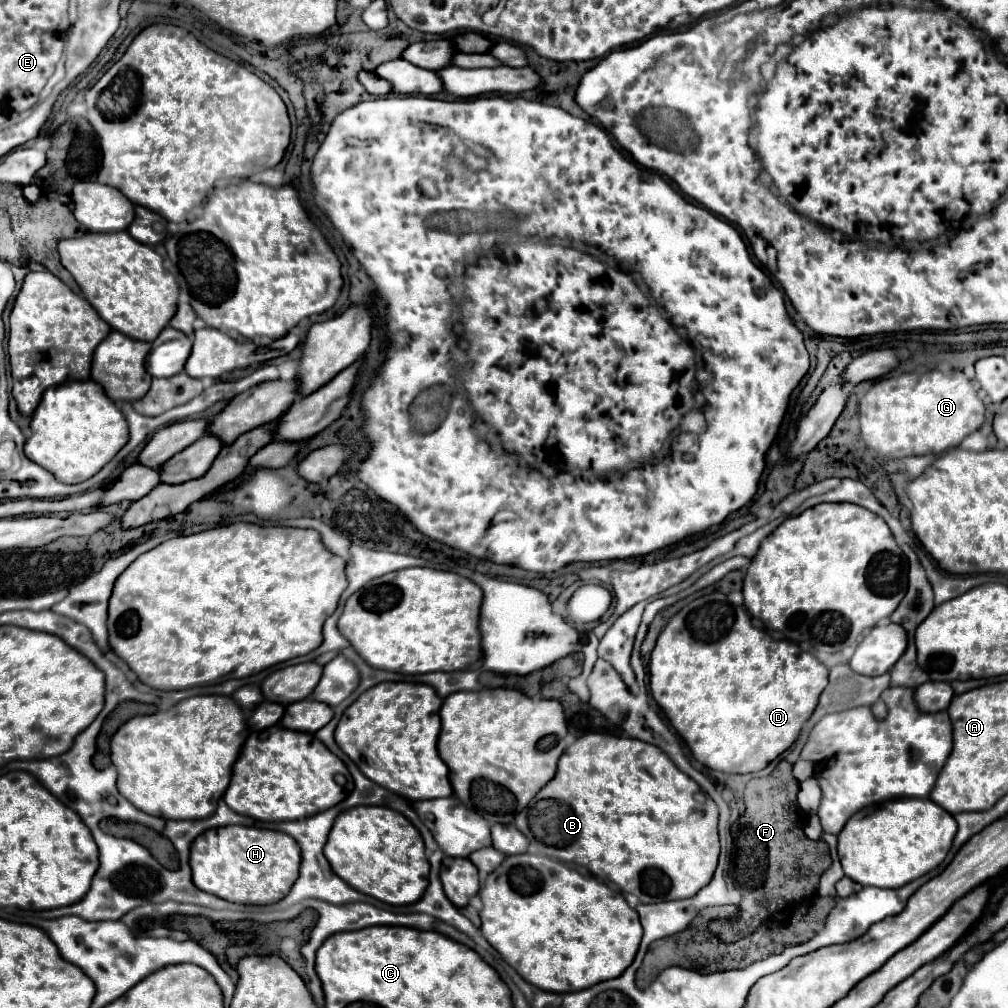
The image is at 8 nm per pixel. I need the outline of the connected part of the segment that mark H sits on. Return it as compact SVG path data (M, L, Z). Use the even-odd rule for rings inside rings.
M219 827L201 833L191 845L193 883L231 903L271 905L281 901L299 877L301 849L293 837L259 827Z

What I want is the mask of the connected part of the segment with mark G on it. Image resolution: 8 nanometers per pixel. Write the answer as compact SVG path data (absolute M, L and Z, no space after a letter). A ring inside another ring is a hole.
M927 371L927 373L901 373L897 377L889 377L889 379L883 379L883 381L877 381L859 401L859 429L861 429L861 439L865 441L865 445L869 449L875 449L879 455L883 457L893 457L893 459L901 459L901 457L911 457L911 455L929 455L929 453L941 453L943 449L947 447L957 447L963 437L967 437L969 433L977 431L985 419L985 405L983 401L977 397L977 391L973 389L971 381L967 381L965 373L963 371L951 371L951 373L941 373L941 371Z

